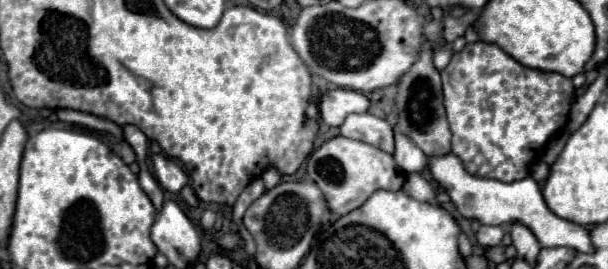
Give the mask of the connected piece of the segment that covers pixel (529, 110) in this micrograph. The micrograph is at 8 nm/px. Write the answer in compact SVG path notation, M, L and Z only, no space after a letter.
M477 40L467 44L461 52L455 52L445 70L441 70L443 82L443 106L451 128L451 152L457 154L465 168L481 178L495 178L499 182L517 182L529 176L529 164L537 152L547 144L551 136L561 132L567 124L569 108L575 98L575 86L571 78L555 72L539 72L525 68L503 52L497 44Z

